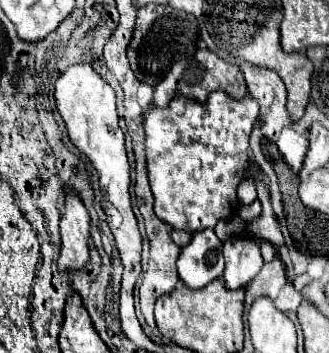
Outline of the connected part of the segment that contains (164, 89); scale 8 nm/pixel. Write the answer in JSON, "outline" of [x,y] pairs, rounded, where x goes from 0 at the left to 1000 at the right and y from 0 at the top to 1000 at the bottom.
{"outline":[[[602,142],[590,159],[578,164],[559,164],[547,176],[535,176],[517,204],[505,210],[505,221],[474,244],[474,261],[468,261],[468,295],[474,300],[505,300],[511,283],[529,272],[529,266],[553,266],[553,272],[571,272],[571,278],[596,278],[602,289],[620,289],[626,272],[650,255],[681,255],[693,261],[705,278],[742,278],[754,266],[754,249],[748,249],[748,232],[742,232],[742,210],[729,204],[723,187],[663,164],[650,147],[638,142]]]}

